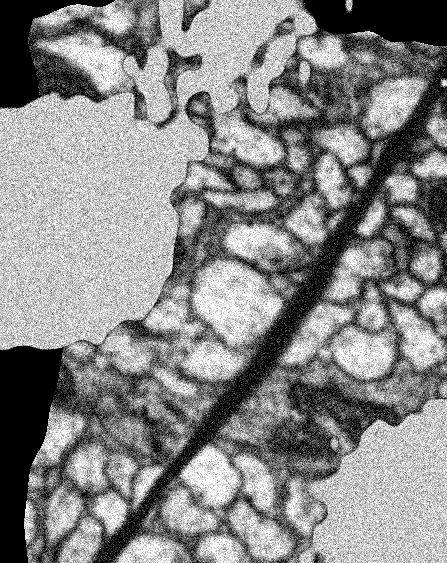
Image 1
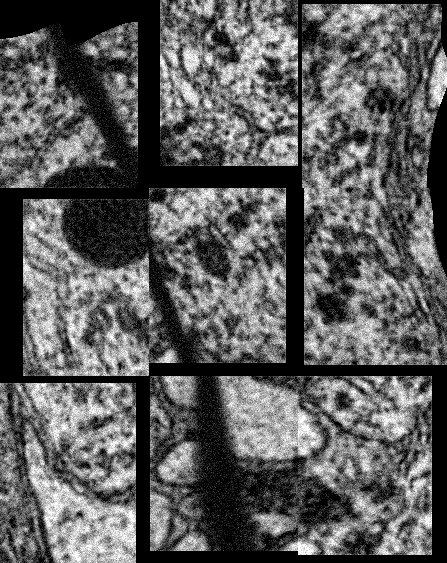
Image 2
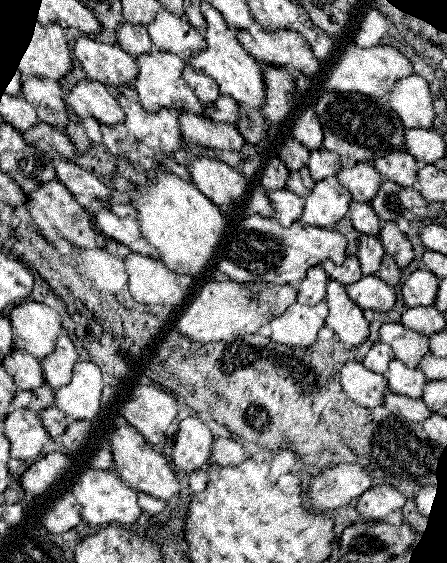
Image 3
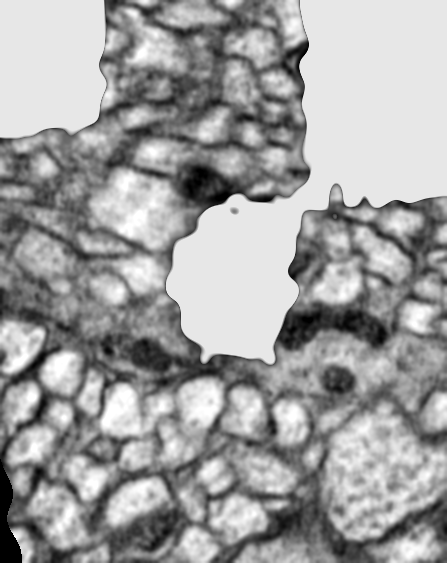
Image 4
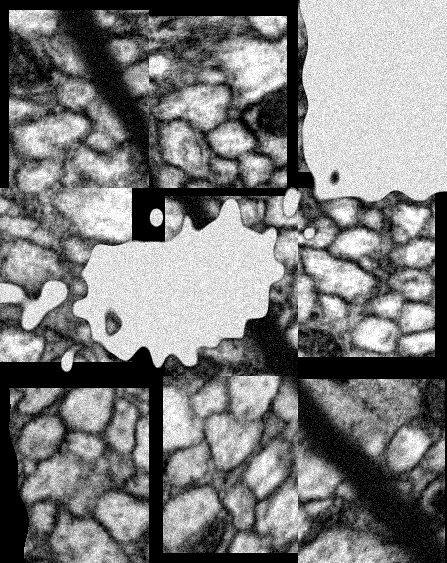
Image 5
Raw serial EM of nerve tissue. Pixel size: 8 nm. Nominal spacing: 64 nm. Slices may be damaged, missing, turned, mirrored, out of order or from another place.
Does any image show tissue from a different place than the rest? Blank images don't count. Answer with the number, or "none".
2

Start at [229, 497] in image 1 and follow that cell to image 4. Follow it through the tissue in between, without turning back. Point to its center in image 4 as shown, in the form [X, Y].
[202, 400]

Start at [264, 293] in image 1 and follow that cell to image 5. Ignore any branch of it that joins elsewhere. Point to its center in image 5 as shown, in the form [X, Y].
[114, 208]

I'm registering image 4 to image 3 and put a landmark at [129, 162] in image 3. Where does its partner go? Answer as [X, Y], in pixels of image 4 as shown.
[91, 180]

